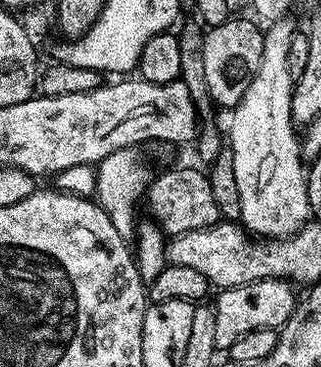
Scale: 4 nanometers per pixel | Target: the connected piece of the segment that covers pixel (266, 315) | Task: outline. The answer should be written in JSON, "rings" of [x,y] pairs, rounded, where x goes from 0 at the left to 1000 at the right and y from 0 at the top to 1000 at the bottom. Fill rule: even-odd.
{"rings":[[[850,755],[819,766],[788,766],[769,777],[738,777],[676,790],[679,812],[660,820],[673,858],[673,946],[682,956],[713,956],[723,935],[773,902],[813,896],[875,896],[910,858],[922,828],[919,779],[907,768]]]}

